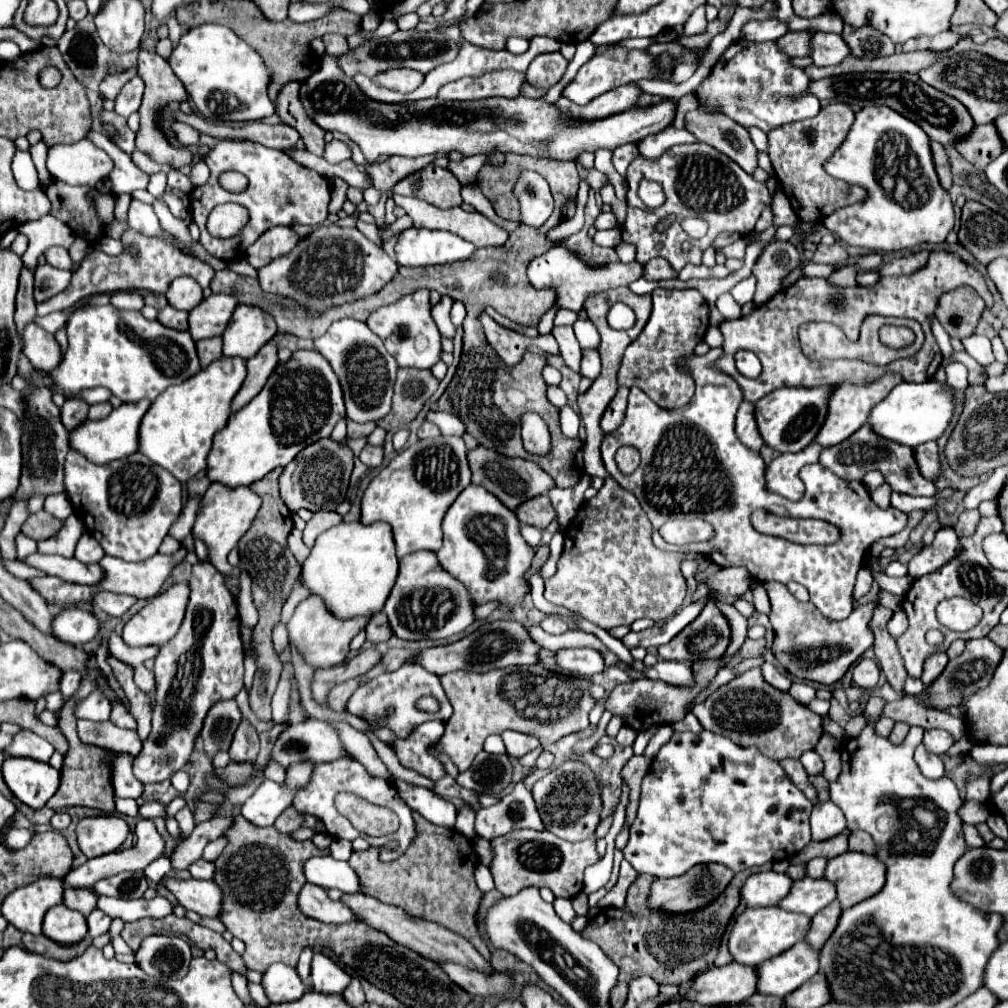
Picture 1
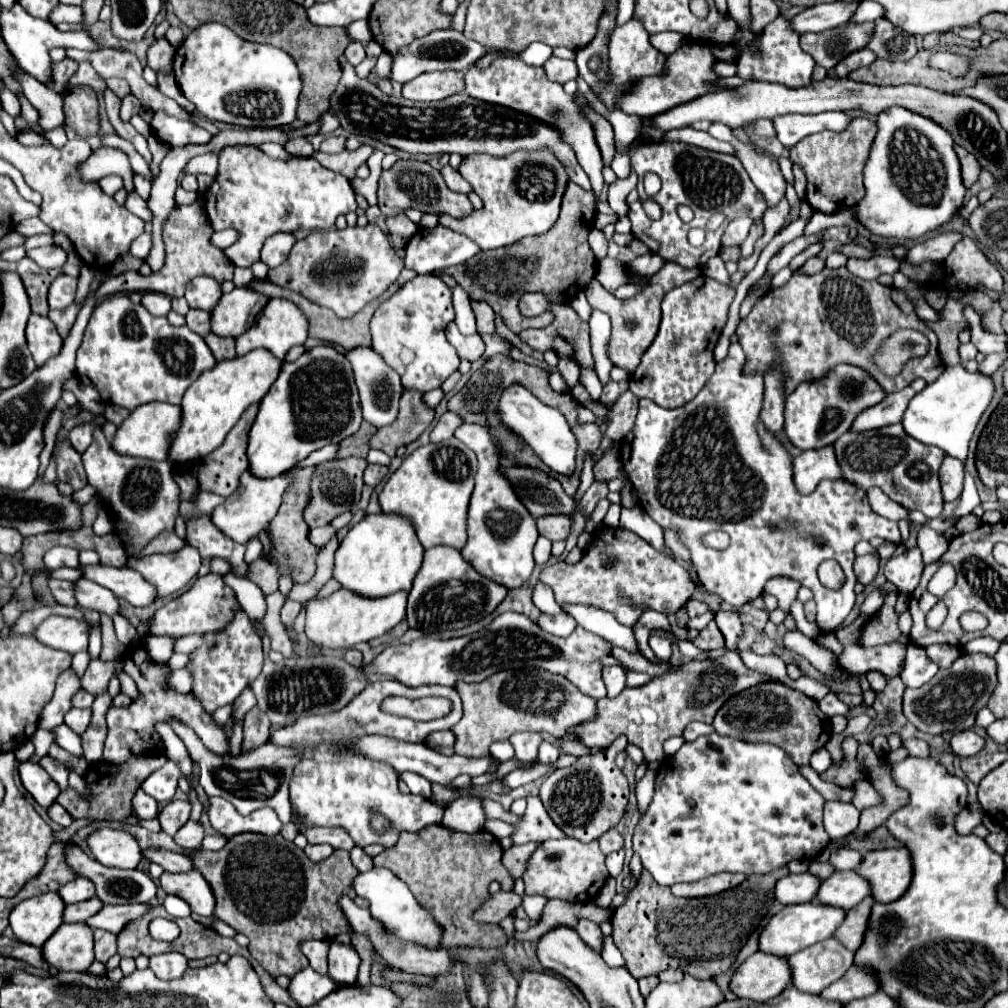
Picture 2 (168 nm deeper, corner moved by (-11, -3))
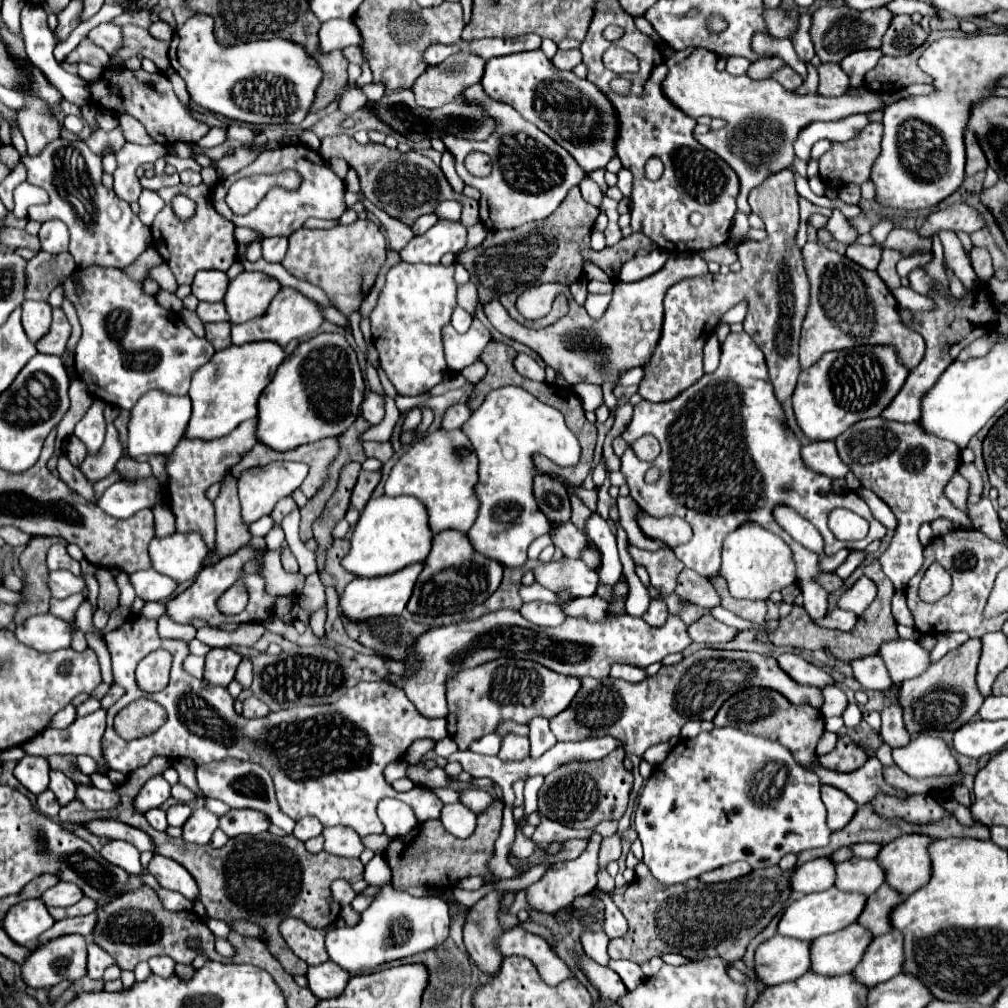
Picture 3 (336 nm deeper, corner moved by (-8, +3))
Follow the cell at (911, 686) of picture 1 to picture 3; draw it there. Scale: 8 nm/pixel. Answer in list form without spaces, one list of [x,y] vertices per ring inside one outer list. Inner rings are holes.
[[[947,632],[947,634],[939,634],[937,636],[937,644],[931,650],[931,660],[937,662],[941,660],[949,650],[955,650],[957,646],[961,646],[963,642],[967,642],[969,636],[965,632]]]

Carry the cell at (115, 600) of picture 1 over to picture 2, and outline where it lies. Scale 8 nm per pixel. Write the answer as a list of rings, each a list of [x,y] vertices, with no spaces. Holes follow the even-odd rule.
[[[80,578],[76,582],[76,600],[78,606],[98,610],[108,616],[114,616],[120,610],[120,600],[116,598],[116,594],[112,594],[112,590],[86,578]]]

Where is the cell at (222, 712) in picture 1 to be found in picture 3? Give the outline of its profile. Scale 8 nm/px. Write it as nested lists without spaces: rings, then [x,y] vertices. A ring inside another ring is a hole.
[[[243,658],[239,668],[237,668],[237,674],[235,674],[235,680],[243,684],[243,688],[249,688],[251,686],[251,676],[253,676],[253,664],[249,658]]]

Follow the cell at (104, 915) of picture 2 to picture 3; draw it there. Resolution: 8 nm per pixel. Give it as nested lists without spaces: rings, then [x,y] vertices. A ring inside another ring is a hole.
[[[95,912],[93,914],[87,914],[87,916],[77,916],[77,918],[65,918],[65,920],[59,920],[55,922],[47,932],[43,932],[29,950],[35,950],[37,946],[45,944],[47,940],[53,940],[53,938],[59,938],[59,936],[67,936],[67,934],[81,934],[81,936],[91,936],[93,928],[95,928]]]

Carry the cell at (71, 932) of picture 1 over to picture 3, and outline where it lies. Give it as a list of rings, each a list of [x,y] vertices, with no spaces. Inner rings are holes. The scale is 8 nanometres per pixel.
[[[61,936],[57,940],[49,940],[47,944],[39,946],[33,954],[29,954],[25,958],[25,962],[21,964],[21,980],[29,986],[29,988],[43,988],[49,990],[55,984],[69,980],[69,982],[77,982],[87,974],[87,944],[83,936]]]

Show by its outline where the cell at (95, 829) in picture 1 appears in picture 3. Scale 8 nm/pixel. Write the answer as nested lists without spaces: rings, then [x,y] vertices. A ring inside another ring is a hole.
[[[109,840],[103,846],[101,856],[111,864],[121,866],[129,874],[141,874],[143,872],[137,848],[133,848],[133,844],[125,842],[125,840]]]

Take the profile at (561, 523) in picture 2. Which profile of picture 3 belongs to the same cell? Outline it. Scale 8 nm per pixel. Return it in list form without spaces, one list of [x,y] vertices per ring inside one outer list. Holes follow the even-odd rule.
[[[571,522],[555,524],[551,540],[563,552],[565,558],[581,558],[581,552],[589,546],[587,536],[579,528],[575,528]]]

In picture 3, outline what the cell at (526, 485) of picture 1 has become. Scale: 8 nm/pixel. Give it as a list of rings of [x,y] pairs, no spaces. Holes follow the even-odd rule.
[[[535,476],[535,500],[541,508],[541,512],[551,522],[565,522],[571,516],[569,506],[569,494],[565,492],[563,484],[557,484],[557,480],[551,480],[547,476]]]

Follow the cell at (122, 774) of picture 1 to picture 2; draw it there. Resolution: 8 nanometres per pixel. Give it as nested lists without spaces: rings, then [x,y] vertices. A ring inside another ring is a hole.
[[[142,788],[136,790],[136,794],[132,798],[132,806],[140,818],[156,818],[158,816],[158,802],[148,798],[148,794],[144,794]]]

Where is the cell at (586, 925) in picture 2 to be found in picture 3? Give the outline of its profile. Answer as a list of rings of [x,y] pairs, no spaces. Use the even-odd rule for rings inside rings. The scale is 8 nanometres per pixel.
[[[585,930],[581,934],[581,942],[585,948],[585,954],[595,960],[601,966],[609,964],[609,954],[607,954],[607,934],[605,932],[593,932],[593,930]]]

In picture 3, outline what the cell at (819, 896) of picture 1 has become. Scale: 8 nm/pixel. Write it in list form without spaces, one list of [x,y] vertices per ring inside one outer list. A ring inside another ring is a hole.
[[[853,856],[847,862],[837,864],[835,886],[845,892],[873,894],[885,882],[885,870],[877,860],[863,860]]]

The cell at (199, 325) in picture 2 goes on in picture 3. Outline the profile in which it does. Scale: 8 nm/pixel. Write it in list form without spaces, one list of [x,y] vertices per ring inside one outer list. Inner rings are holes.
[[[199,302],[197,308],[199,318],[207,324],[207,322],[219,322],[219,320],[229,320],[229,314],[225,312],[225,304],[223,302]]]

